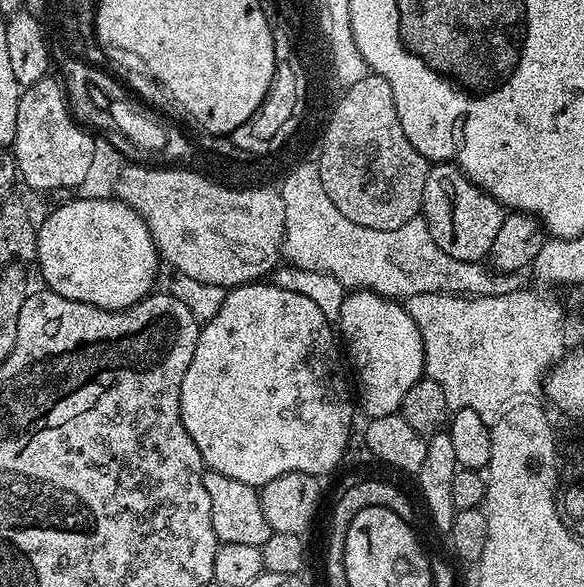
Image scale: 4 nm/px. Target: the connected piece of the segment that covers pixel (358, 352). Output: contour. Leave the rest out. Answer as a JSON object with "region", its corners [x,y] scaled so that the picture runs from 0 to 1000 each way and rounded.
{"region":[[[603,492],[594,497],[586,513],[586,526],[579,538],[579,564],[586,572],[587,589],[592,593],[592,605],[603,610],[603,618],[610,624],[610,639],[616,644],[616,666],[613,659],[613,693],[625,700],[630,714],[646,714],[647,710],[661,710],[663,707],[680,705],[688,690],[688,676],[695,676],[695,670],[702,670],[702,663],[728,637],[726,630],[726,583],[716,567],[716,554],[709,554],[709,547],[702,540],[702,533],[692,525],[690,514],[668,509],[661,503],[649,503],[646,496],[628,492]]]}

